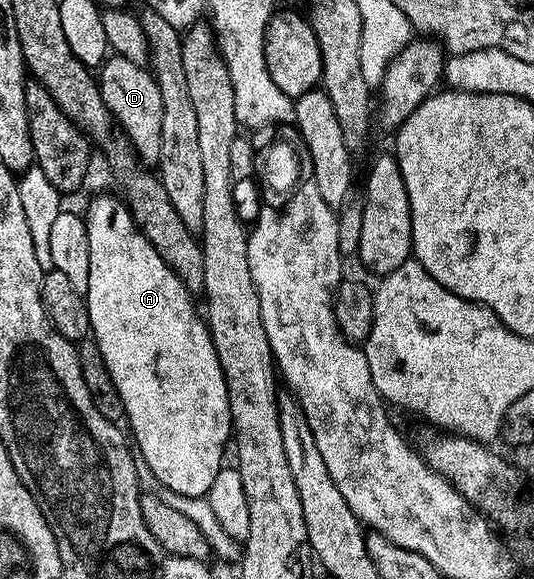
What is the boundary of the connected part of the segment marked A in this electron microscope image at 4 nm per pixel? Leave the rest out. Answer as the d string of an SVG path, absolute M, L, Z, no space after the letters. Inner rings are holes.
M116 194L97 195L89 203L89 212L84 212L83 218L87 225L87 237L91 249L91 265L89 266L89 284L85 300L89 306L91 325L89 326L91 337L99 345L99 353L103 353L103 361L107 361L107 369L111 373L111 381L115 381L115 389L119 389L119 397L123 397L125 406L125 419L129 423L128 430L131 432L132 442L137 442L136 450L141 450L140 458L144 466L151 469L153 479L161 482L169 491L174 491L181 499L199 499L205 497L211 489L212 481L223 466L221 458L225 455L225 446L228 448L231 443L231 432L233 422L231 421L231 409L227 397L227 385L223 377L223 369L219 365L219 357L215 353L213 336L209 334L209 328L202 316L193 308L194 296L183 285L181 278L168 267L155 253L155 245L147 241L147 237L137 230L137 223L133 215L125 206L124 202Z

